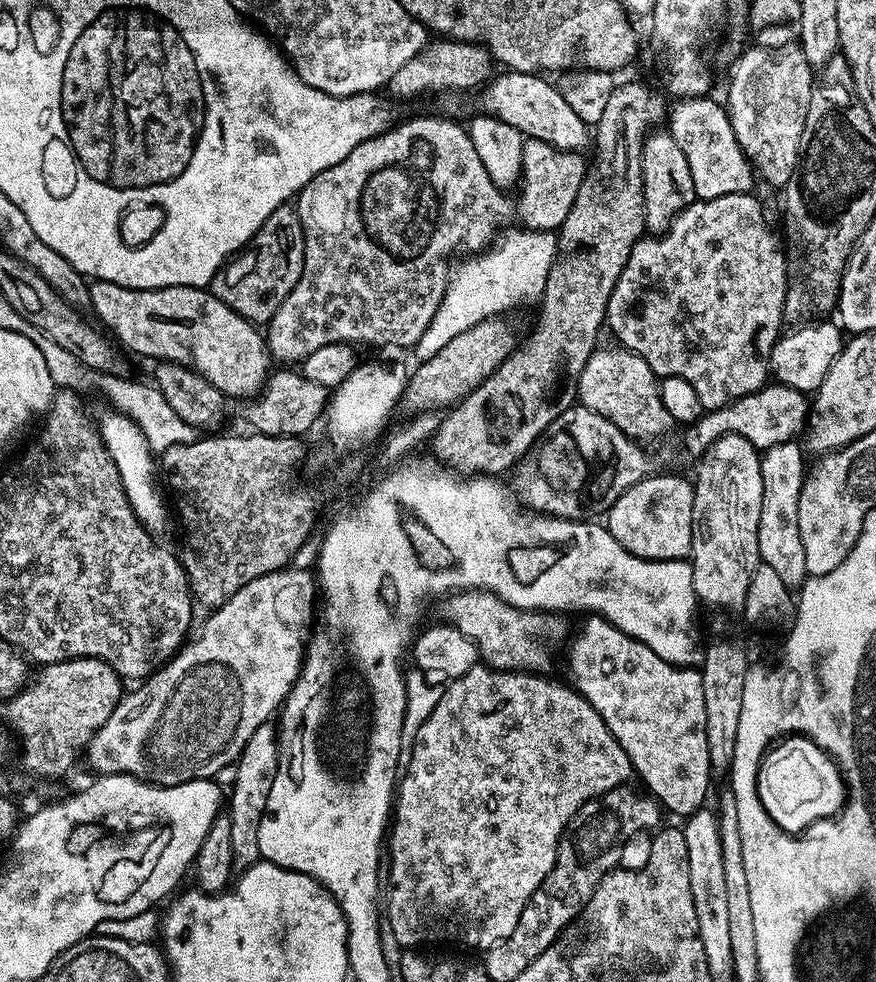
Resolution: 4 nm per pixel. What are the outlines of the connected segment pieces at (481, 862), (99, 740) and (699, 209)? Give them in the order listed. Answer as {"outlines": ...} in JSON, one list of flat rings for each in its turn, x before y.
{"outlines":[[[477,666,466,675,451,681,441,691,438,706,434,706,434,714,422,722,410,746,409,752,412,753,406,756,408,776,401,775,398,780,398,791,394,796,394,819,390,824,392,865,389,868,387,865,386,876,392,879,392,889,386,892,386,926,401,949,416,950,424,946,420,944,457,940,468,948,487,950,510,938,514,926,518,926,518,918,525,916,532,896,542,886,546,874,550,874,556,861,560,838,580,807,610,790,627,785,631,781,628,779,633,779,632,763,626,750,622,750,618,738,610,734,610,726,602,722,598,710,594,710,594,706,590,706,590,702,586,702,586,698,575,687,548,678,547,675,534,672]],[[296,567,279,568,276,572,262,574,262,578,254,578,254,582,246,582,246,586,242,586,242,590,238,590,238,594,234,594,234,598,227,600,223,606,215,609,209,615,212,617,201,626,200,633,196,637,193,635,167,663,153,671,143,683,136,686,141,686,141,688,136,688,133,692,131,689,121,699,116,709,110,714,110,718,106,718,106,722,93,734,92,741,88,743,86,755,88,755,89,762,92,763,93,773,110,776,123,774,169,788,191,780,211,781,211,776,218,775,223,768,231,769,235,765,246,742,250,742,250,734,254,734,254,730,258,730,258,726,269,723,279,713,290,690,296,685,296,679,300,677,300,670,304,666,306,645,310,629,314,624,314,613,318,608,318,580,309,569,308,573,306,569]],[[743,192,742,194,722,194,722,198,709,200,695,200,690,207,682,210,676,216,668,231,663,234,648,234,632,248,630,258,614,286,608,299,607,327,617,336,623,347,632,349,656,372,657,377,673,376,686,378,690,386,694,386,698,394,698,402,702,402,705,410,721,408,743,396,754,394,758,389,765,387,770,380,770,357,772,348,781,335,782,321,784,320,784,300,788,297,790,279,788,280,788,264,784,261,784,252,780,249,780,240,772,233,768,225,768,216,764,208,755,200,755,195]]]}

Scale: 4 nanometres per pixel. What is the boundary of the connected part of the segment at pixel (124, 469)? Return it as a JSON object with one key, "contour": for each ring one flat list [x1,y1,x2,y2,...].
{"contour":[[107,410,98,416,98,431,114,466,120,475,122,486,128,495,130,506,142,522,142,526,153,537,160,538,160,535,168,528,168,508,160,497,160,488,156,485,156,472,158,476,158,464,152,461,154,451,147,444,146,435,142,432,135,421,125,416,120,411]]}

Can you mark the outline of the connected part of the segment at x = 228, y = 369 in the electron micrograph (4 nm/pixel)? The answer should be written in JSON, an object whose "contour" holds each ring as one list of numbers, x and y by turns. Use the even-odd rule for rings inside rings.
{"contour":[[97,280,88,293,95,319,121,345,124,343,140,356,149,356,152,362,169,360,193,368,225,397,255,397,269,378,270,353,265,333,242,314,230,310,208,288,127,288]]}

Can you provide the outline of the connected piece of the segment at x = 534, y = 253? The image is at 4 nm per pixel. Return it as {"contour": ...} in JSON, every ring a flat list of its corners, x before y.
{"contour":[[511,228,501,231,487,250,469,255,457,268,455,265,446,294,428,327,428,335,416,343,417,361,434,358,442,346,450,343,450,338,458,338,458,334,478,326,478,322,503,317,508,314,504,312,518,307,523,300,536,302,544,295,546,274,550,274,550,266,556,261,557,233]]}

